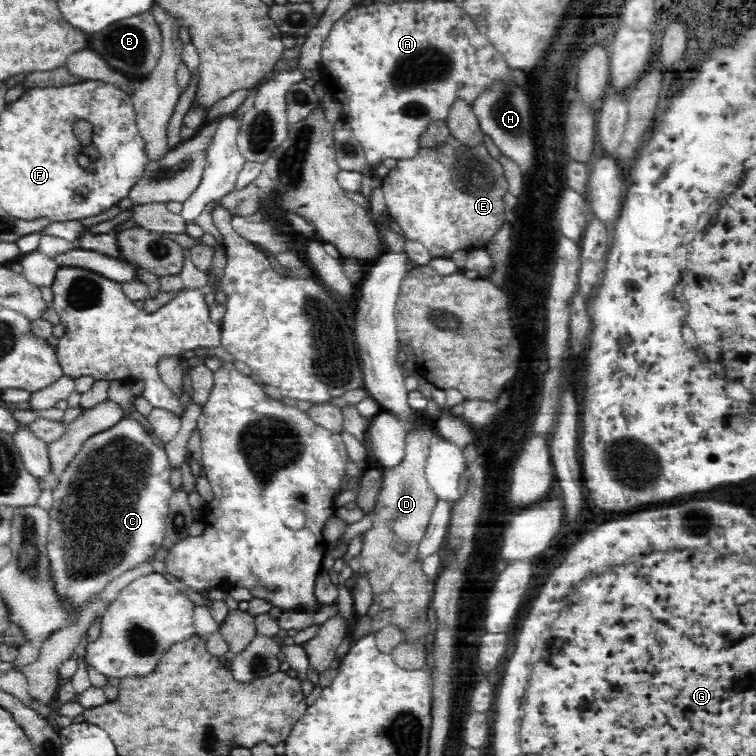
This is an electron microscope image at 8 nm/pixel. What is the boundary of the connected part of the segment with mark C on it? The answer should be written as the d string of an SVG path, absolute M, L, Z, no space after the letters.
M129 417L86 442L66 470L59 474L49 511L48 555L56 571L60 593L74 595L76 603L85 606L114 577L154 556L165 536L172 469L165 448L154 442L154 437L140 422Z

